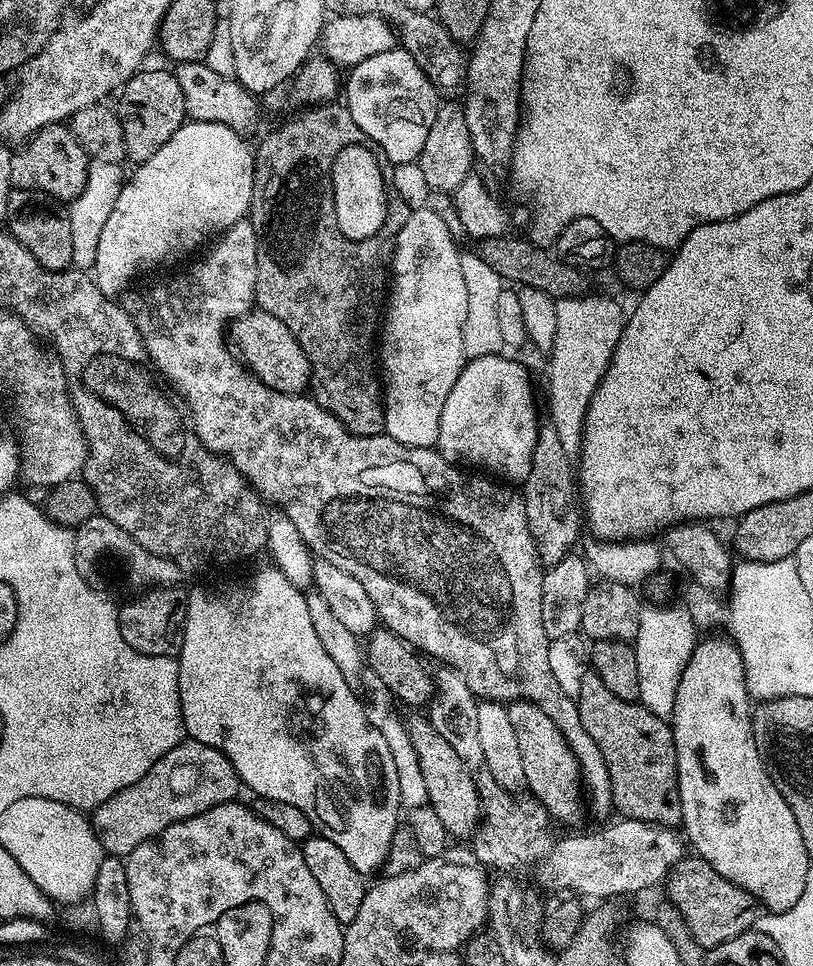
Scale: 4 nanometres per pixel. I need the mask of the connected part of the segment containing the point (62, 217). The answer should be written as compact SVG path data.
M13 187L8 203L8 214L6 217L6 227L42 266L48 270L62 272L66 268L73 267L73 235L70 228L71 218L69 209L61 201L53 196L47 196L44 192L39 192L33 188Z

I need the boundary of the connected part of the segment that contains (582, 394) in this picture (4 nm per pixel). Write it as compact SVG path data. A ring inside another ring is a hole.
M592 294L567 296L564 300L555 301L558 316L557 333L550 351L552 357L552 416L550 423L558 430L558 439L562 441L562 450L570 454L579 453L580 443L584 440L584 419L590 406L590 398L594 398L594 390L602 382L606 370L612 361L614 350L618 346L618 338L624 329L626 312L608 300L595 300Z

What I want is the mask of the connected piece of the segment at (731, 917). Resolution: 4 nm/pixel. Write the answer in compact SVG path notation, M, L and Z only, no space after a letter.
M688 854L677 862L668 871L667 888L667 903L678 906L678 914L686 918L686 926L690 926L694 942L698 942L702 949L722 946L722 942L738 938L738 934L749 931L757 923L758 901L746 890L734 886L734 882L722 878L722 874L718 874L718 870L714 870L714 866L701 856Z

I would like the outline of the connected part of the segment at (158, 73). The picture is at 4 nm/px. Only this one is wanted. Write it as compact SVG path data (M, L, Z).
M145 67L124 83L119 96L120 101L115 101L114 107L122 122L124 155L129 161L139 162L158 154L174 138L174 130L186 123L186 102L175 71Z

